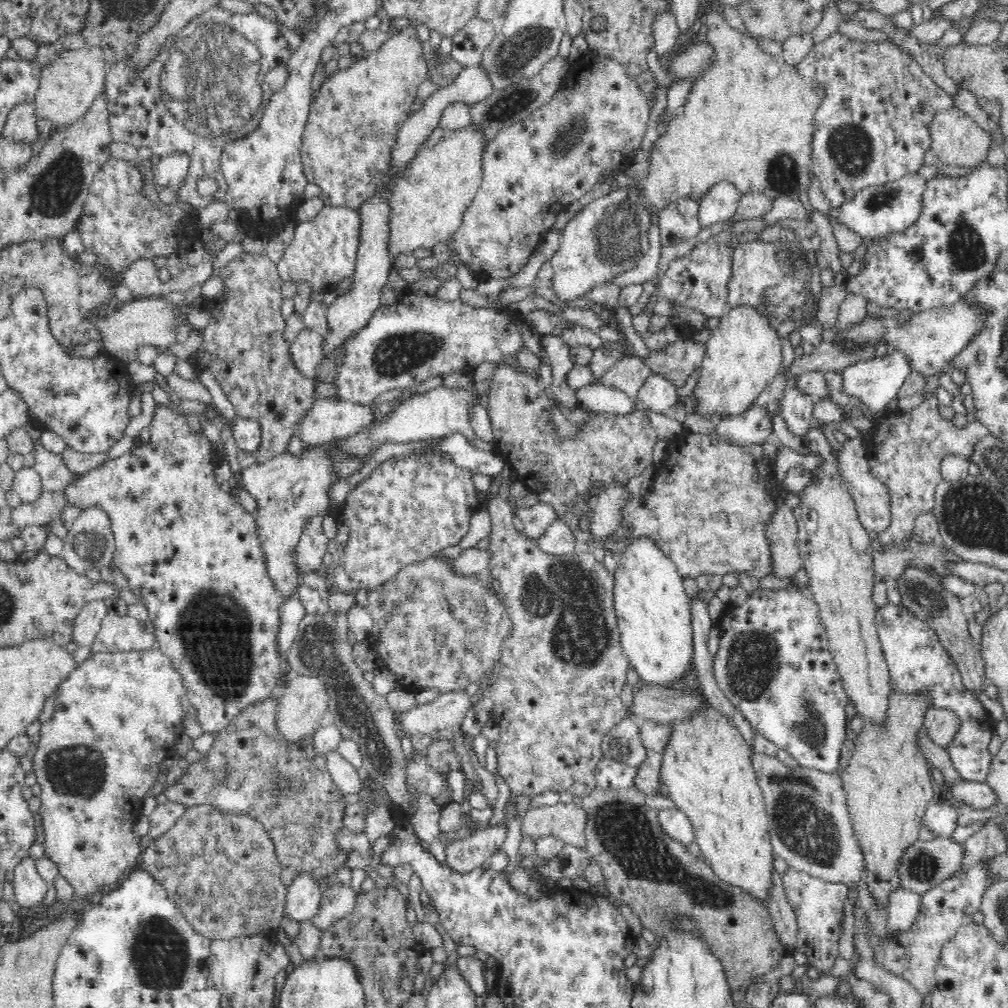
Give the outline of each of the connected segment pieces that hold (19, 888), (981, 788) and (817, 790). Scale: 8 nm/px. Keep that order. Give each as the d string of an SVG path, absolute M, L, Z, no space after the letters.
M26 858L14 870L15 900L22 908L40 906L48 892L48 882L40 876L35 860Z
M960 780L950 790L950 793L957 802L963 802L970 807L981 808L982 810L994 808L996 804L1000 804L996 791L988 782Z
M755 753L753 765L761 788L765 812L771 824L768 827L768 834L773 854L782 857L789 867L798 871L822 878L827 882L844 882L848 885L848 890L856 889L864 874L864 856L854 834L839 775L836 772L825 773L802 766L793 769L783 765L776 758Z

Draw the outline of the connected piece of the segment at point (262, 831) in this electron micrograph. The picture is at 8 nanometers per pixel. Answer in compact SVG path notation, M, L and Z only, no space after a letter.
M195 804L187 807L184 814L163 835L154 839L151 848L144 850L142 854L142 868L150 872L171 895L171 898L179 905L182 913L192 924L195 930L210 940L238 938L238 936L252 936L258 933L270 933L276 931L285 917L285 905L287 902L287 886L281 880L281 865L275 853L275 846L266 827L258 819L248 813L230 813L221 811L210 804Z

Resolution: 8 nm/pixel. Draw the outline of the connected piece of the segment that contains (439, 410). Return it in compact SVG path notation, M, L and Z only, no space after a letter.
M438 387L426 391L425 394L414 395L407 401L400 400L388 417L382 422L370 426L358 435L340 440L343 452L355 454L355 456L367 456L370 452L390 442L404 445L406 442L418 442L430 438L448 436L450 434L462 434L472 445L481 444L481 439L475 434L470 421L470 410L478 403L477 394L472 387L467 389Z

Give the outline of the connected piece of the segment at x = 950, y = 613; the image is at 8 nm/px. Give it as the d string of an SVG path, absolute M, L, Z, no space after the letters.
M908 566L898 575L894 584L896 592L900 594L900 602L907 608L914 618L928 623L928 626L937 634L940 644L954 661L956 669L964 688L971 692L976 698L980 698L982 689L988 683L985 662L979 651L978 644L970 637L968 631L967 613L963 605L960 605L959 598L953 595L936 576L929 575L926 570L918 567Z

